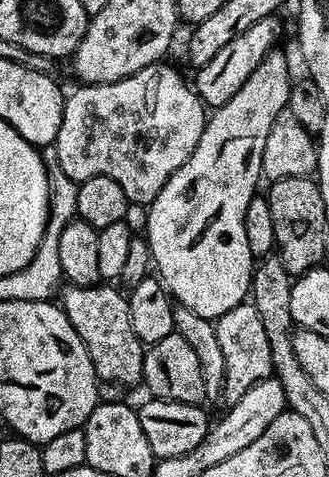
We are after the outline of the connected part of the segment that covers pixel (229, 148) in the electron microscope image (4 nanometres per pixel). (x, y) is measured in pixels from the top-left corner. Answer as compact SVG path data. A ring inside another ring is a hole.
M274 50L265 58L265 63L255 66L251 78L239 86L235 98L216 109L208 117L199 146L167 178L163 190L148 205L148 216L143 236L148 241L148 252L155 272L169 290L170 297L178 305L199 314L203 318L216 321L218 316L227 314L239 306L249 296L249 283L253 280L255 258L247 246L247 230L243 230L243 218L247 206L258 191L258 180L262 177L263 146L267 146L267 134L275 126L275 118L286 111L289 102L289 60L280 50Z

